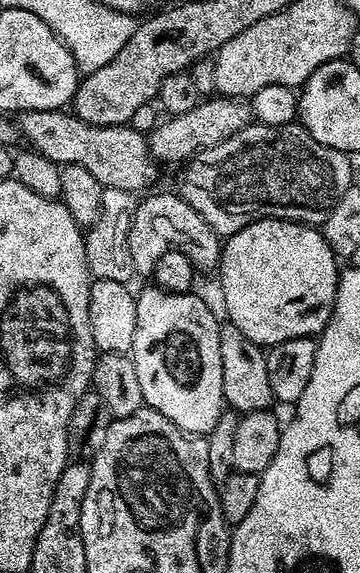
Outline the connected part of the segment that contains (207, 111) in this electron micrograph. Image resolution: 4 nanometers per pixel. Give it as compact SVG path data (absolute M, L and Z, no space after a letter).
M227 95L206 97L195 107L188 109L188 113L172 115L162 120L149 132L150 152L159 164L189 161L201 156L208 149L220 145L220 141L228 141L240 129L250 126L252 122L252 107L246 99L233 99Z

